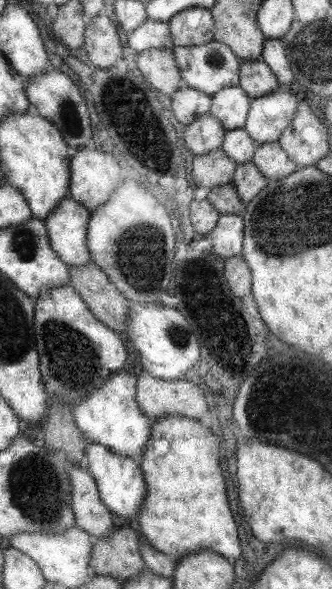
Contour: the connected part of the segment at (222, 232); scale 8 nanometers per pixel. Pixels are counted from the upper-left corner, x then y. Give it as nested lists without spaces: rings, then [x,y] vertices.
[[[220,214],[211,233],[213,236],[211,238],[213,254],[223,256],[223,260],[240,255],[245,229],[243,220],[239,218],[239,215]]]

